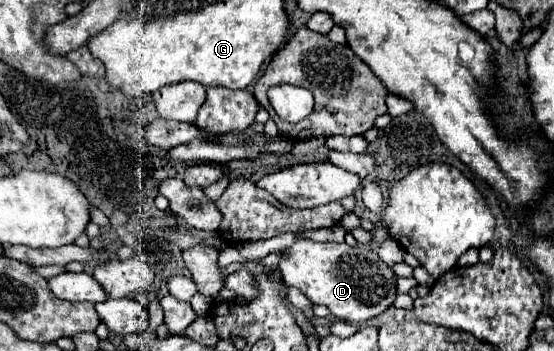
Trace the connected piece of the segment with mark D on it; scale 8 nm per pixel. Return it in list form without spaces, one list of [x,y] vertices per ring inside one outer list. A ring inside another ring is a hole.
[[[298,238],[280,258],[280,274],[288,286],[294,286],[306,294],[312,304],[326,306],[336,318],[362,324],[396,300],[396,276],[388,264],[380,260],[374,248],[348,246],[336,242],[314,242]]]

